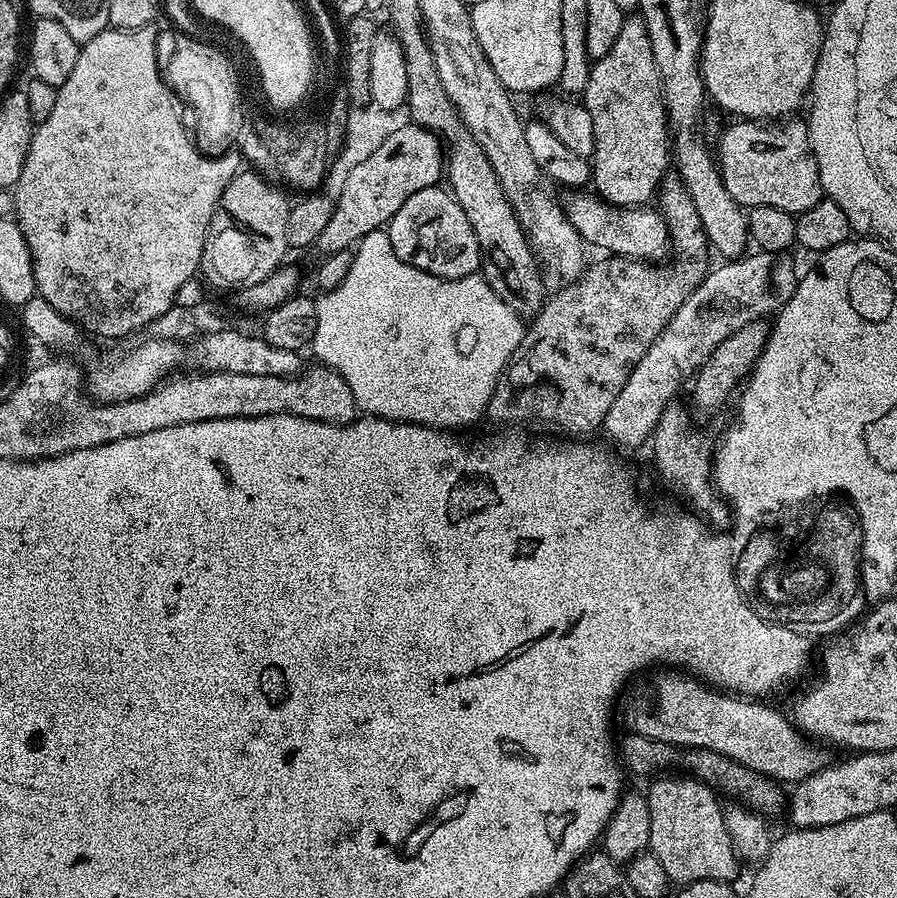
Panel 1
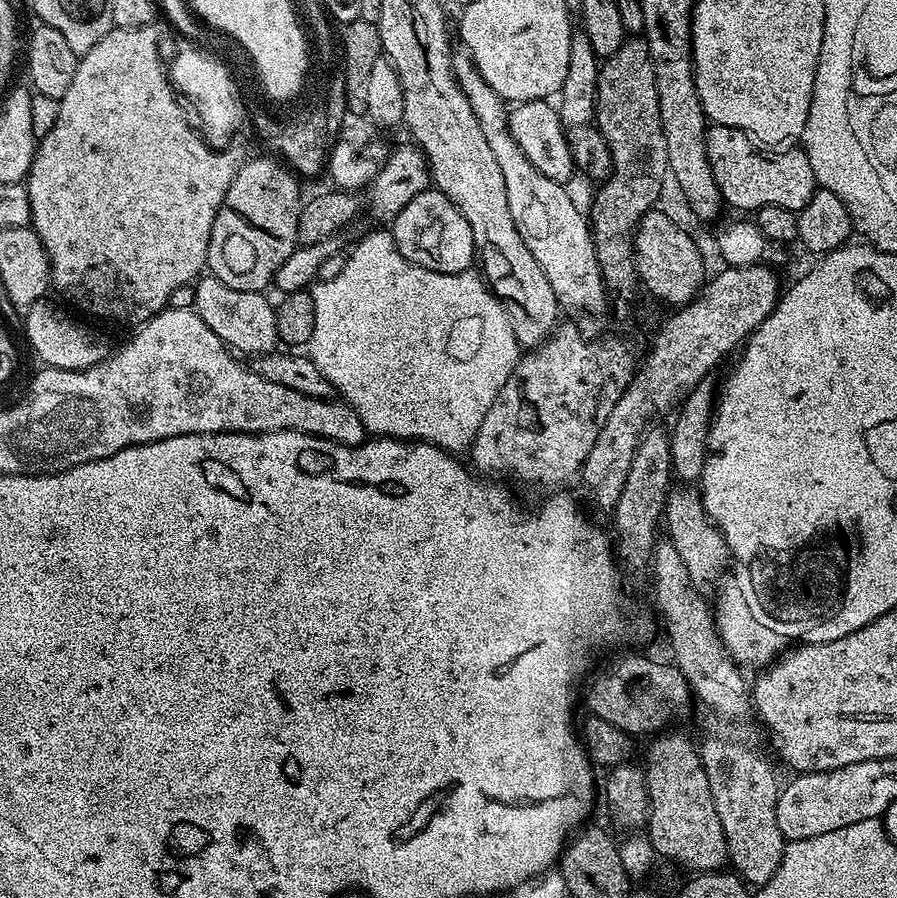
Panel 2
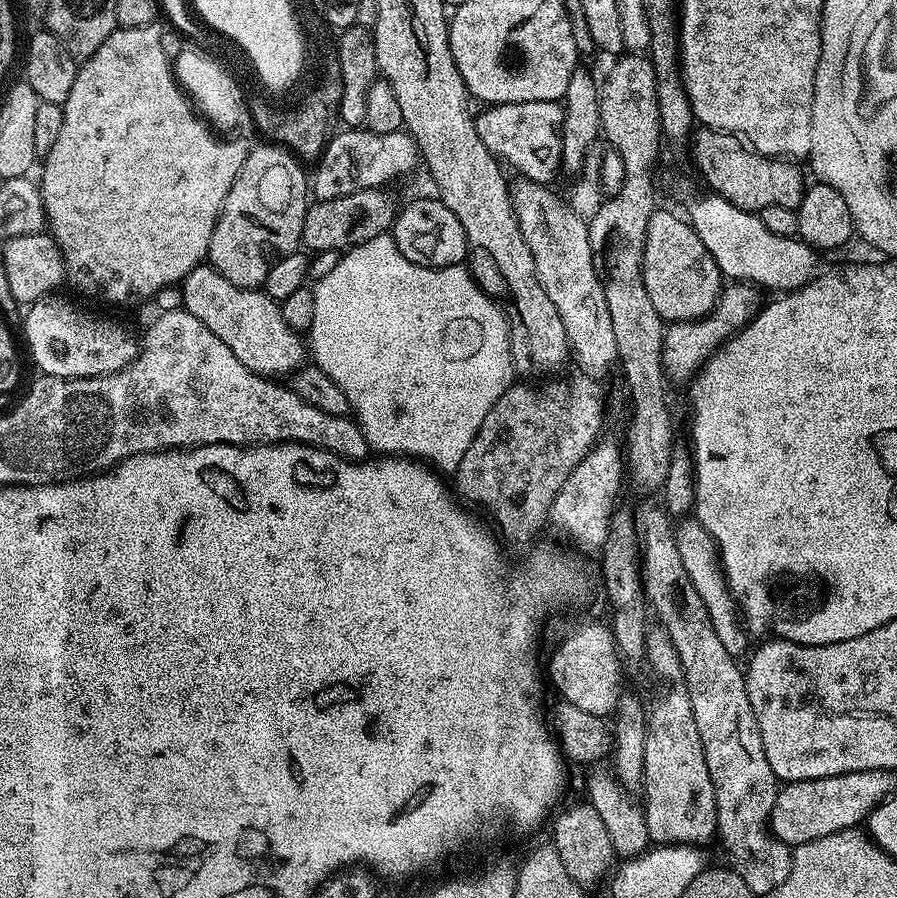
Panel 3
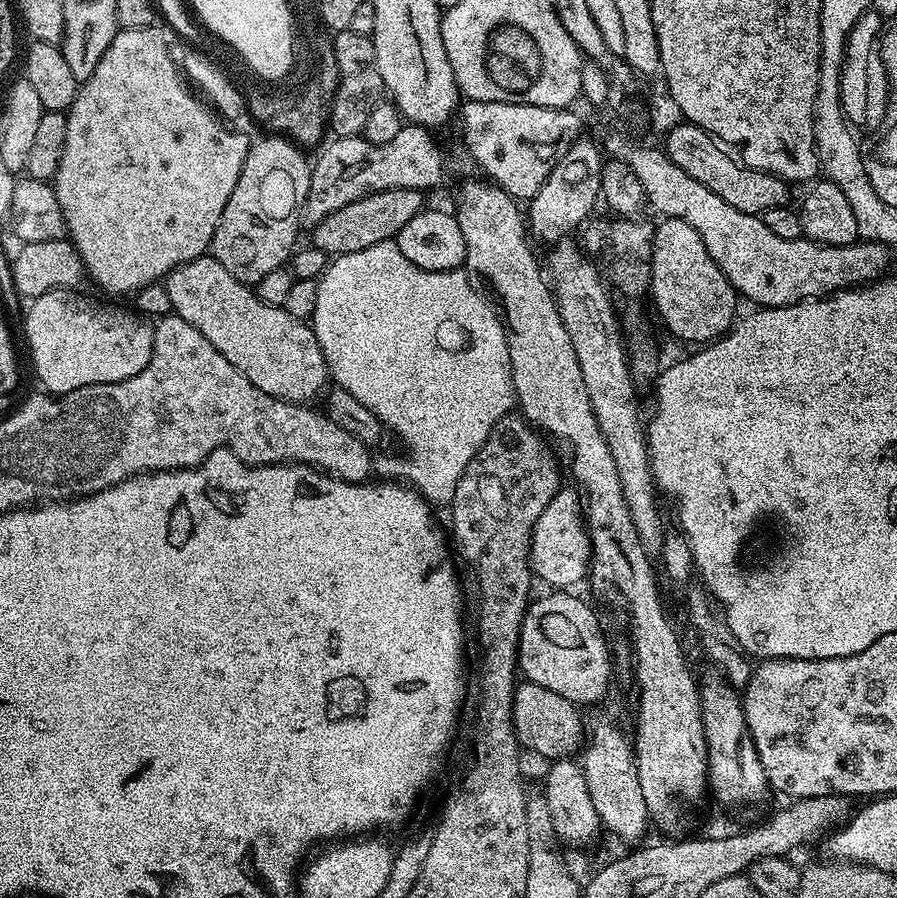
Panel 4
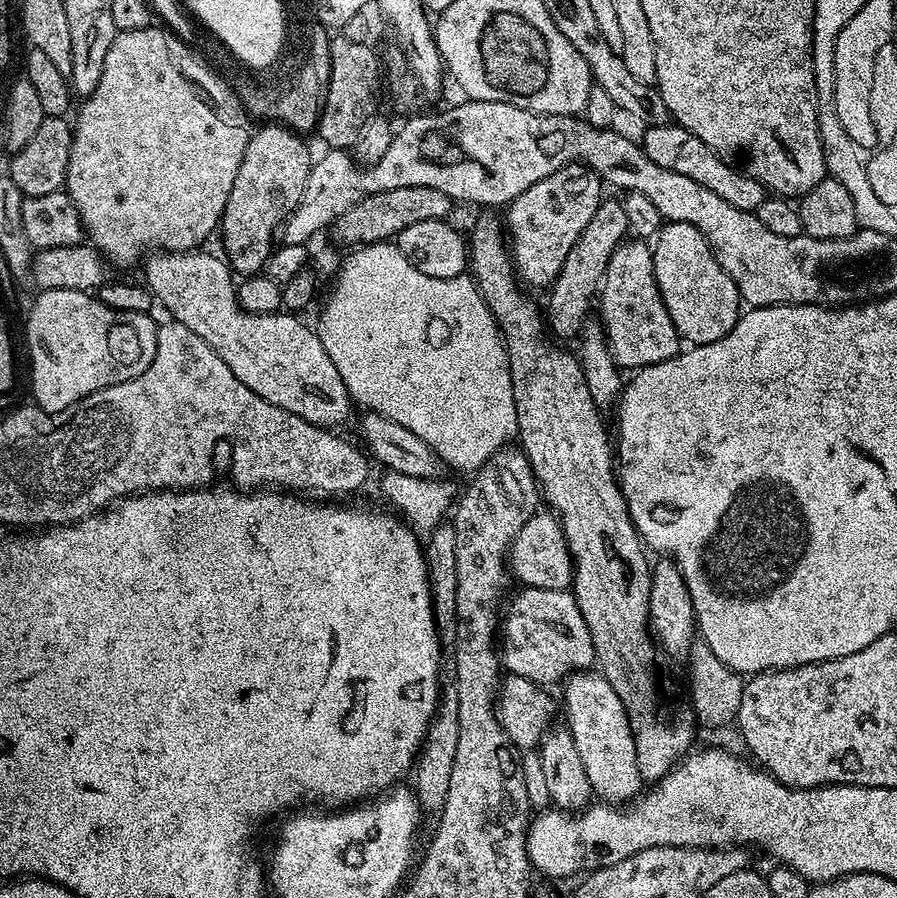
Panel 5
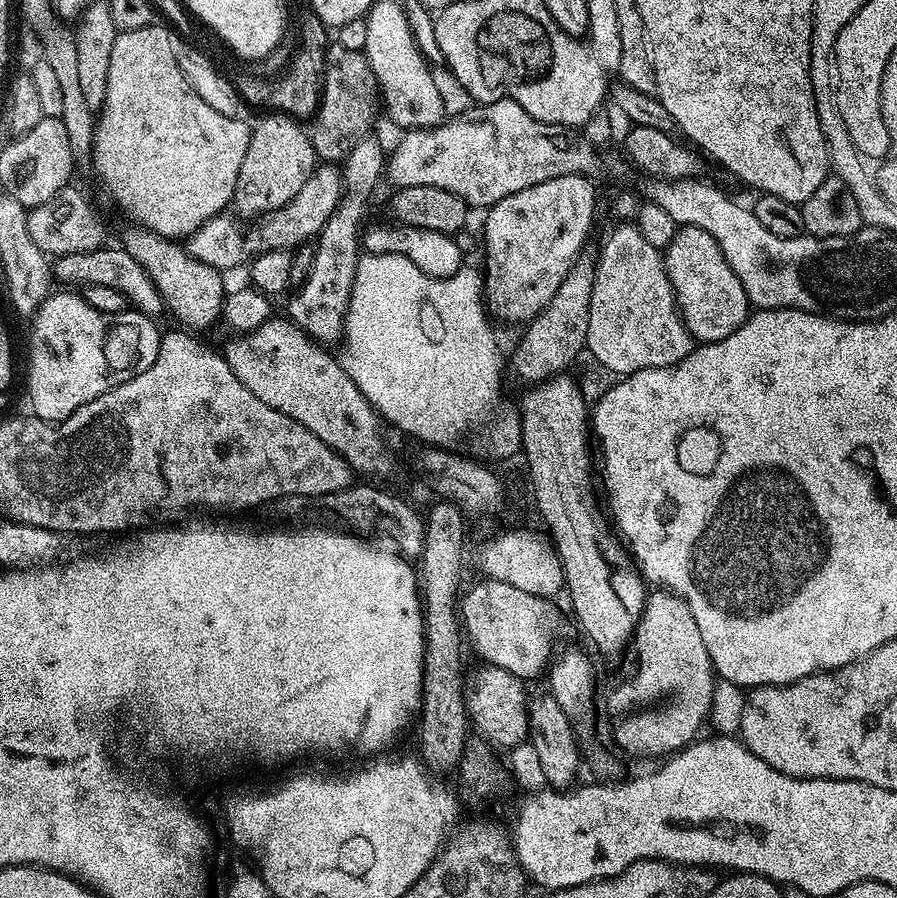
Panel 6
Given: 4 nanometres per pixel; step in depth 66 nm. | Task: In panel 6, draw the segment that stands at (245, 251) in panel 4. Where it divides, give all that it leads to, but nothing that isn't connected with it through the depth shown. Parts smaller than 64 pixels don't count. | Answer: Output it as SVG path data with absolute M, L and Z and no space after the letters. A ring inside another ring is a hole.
M283 114L261 117L247 135L246 158L242 158L242 170L238 170L234 208L241 217L248 216L244 218L259 218L286 206L318 167L311 135L305 129L303 132L293 117Z

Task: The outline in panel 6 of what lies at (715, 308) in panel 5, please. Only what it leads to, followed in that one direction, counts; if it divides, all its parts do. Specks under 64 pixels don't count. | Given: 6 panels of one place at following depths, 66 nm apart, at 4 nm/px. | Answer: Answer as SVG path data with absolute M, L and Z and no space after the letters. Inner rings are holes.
M698 226L677 227L674 238L663 249L664 269L676 295L680 317L693 341L709 344L726 338L748 321L748 295L738 282L738 274L730 270L730 262L722 254L718 242Z

